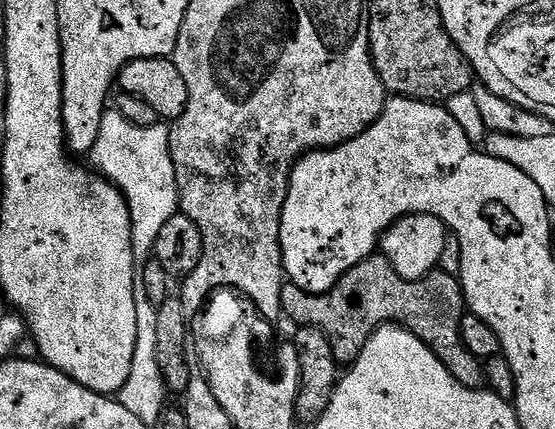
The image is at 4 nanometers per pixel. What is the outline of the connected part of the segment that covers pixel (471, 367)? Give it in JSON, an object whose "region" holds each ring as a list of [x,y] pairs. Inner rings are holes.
{"region":[[[372,255],[357,267],[349,270],[328,293],[306,293],[301,287],[290,283],[284,284],[281,291],[281,303],[283,313],[291,316],[296,321],[294,323],[296,326],[323,331],[329,339],[329,347],[333,347],[335,360],[340,363],[354,361],[365,347],[367,340],[382,325],[399,325],[420,337],[435,352],[437,359],[441,359],[441,363],[451,372],[453,379],[457,379],[457,383],[470,389],[484,388],[483,361],[473,356],[461,339],[461,319],[465,312],[465,302],[463,286],[459,284],[458,277],[451,277],[448,273],[436,271],[421,278],[420,281],[401,279],[401,275],[393,271],[391,264],[382,255]]]}

